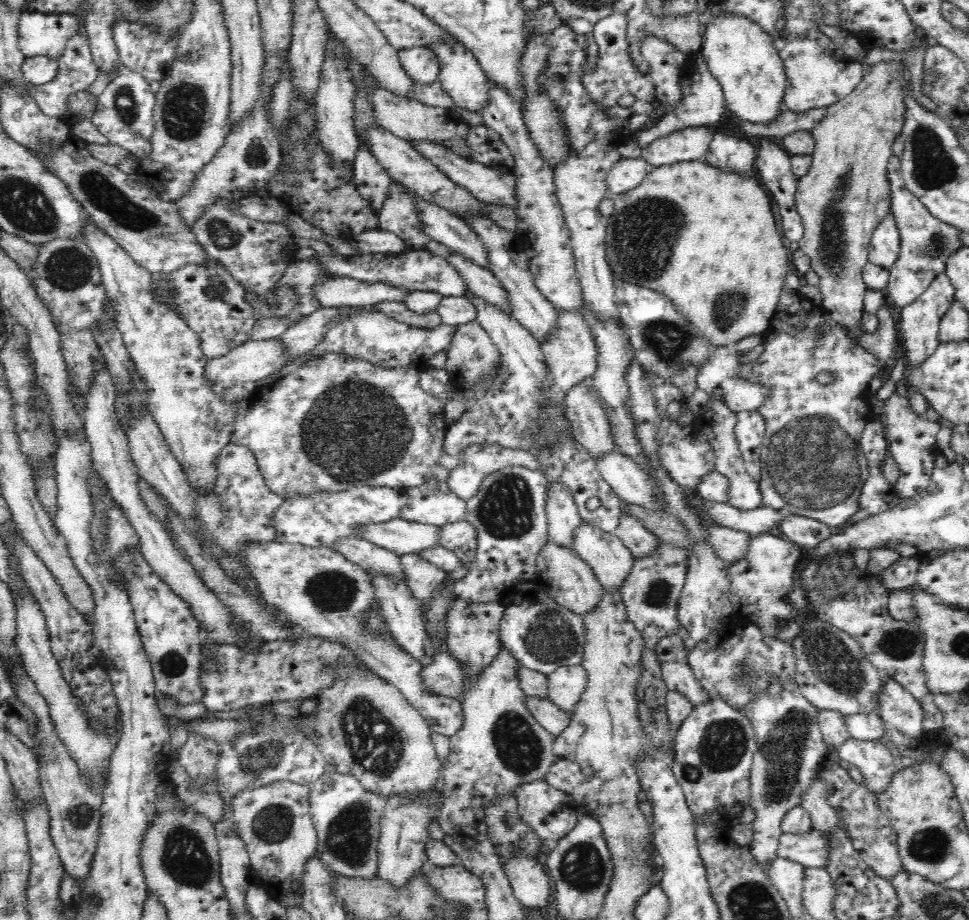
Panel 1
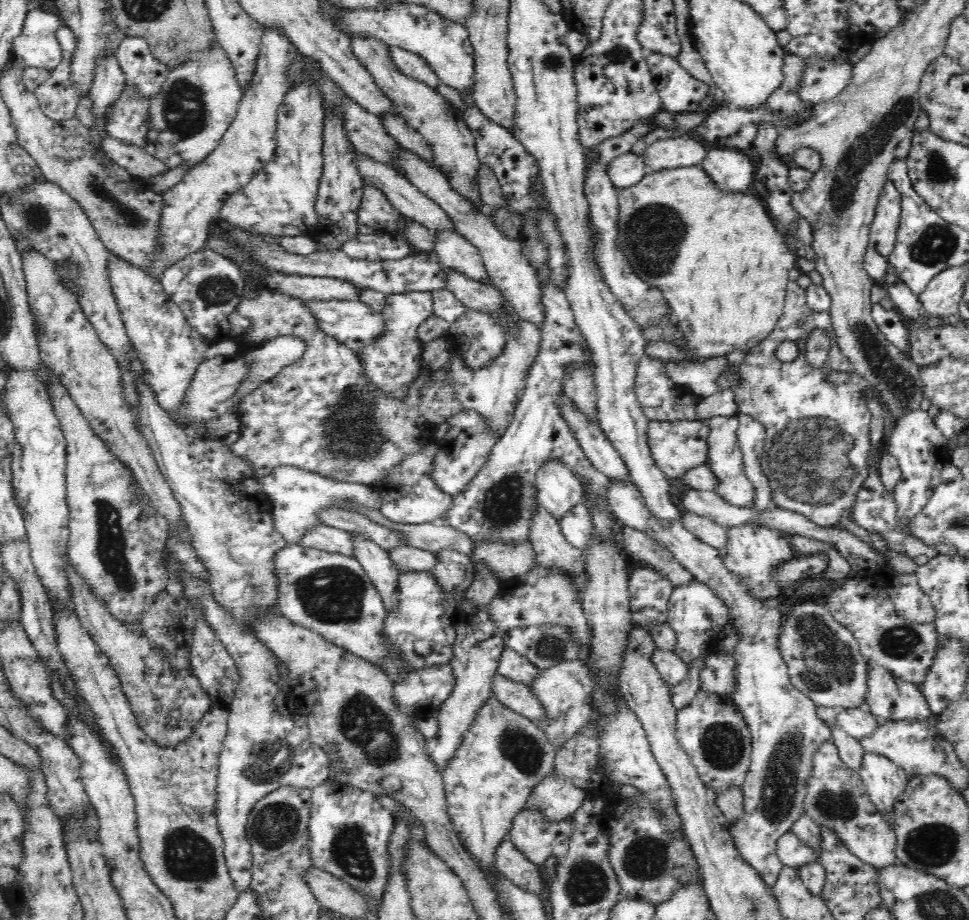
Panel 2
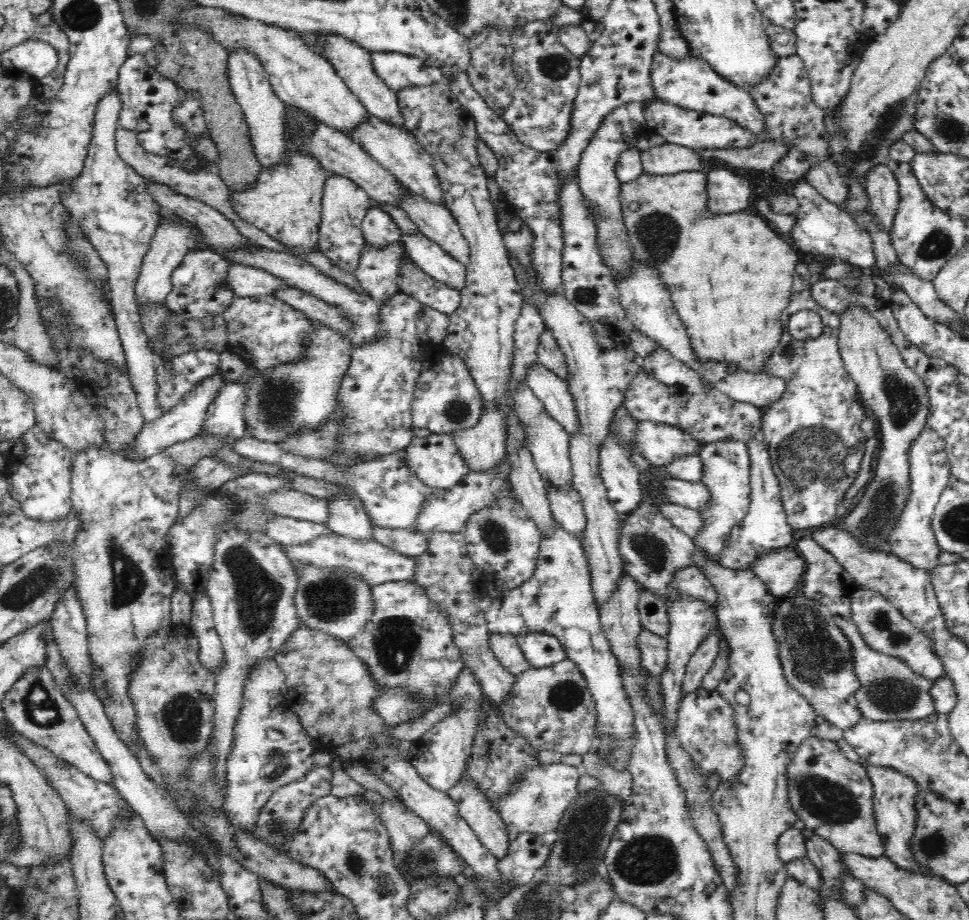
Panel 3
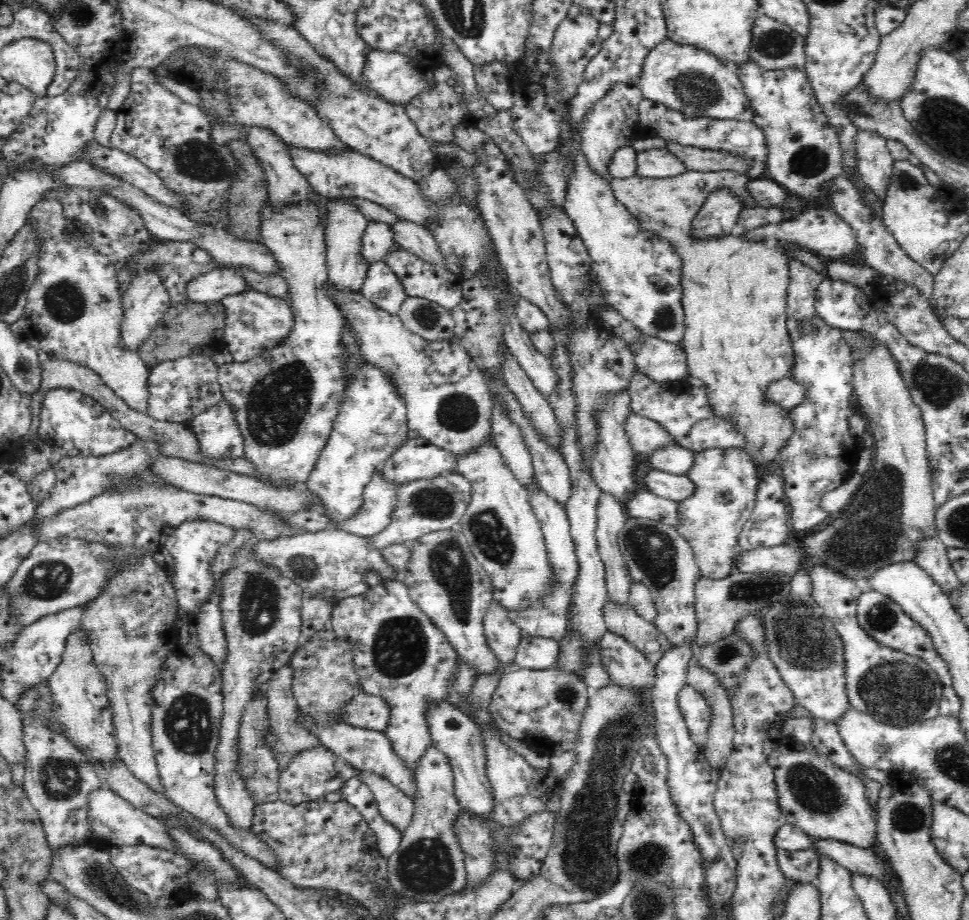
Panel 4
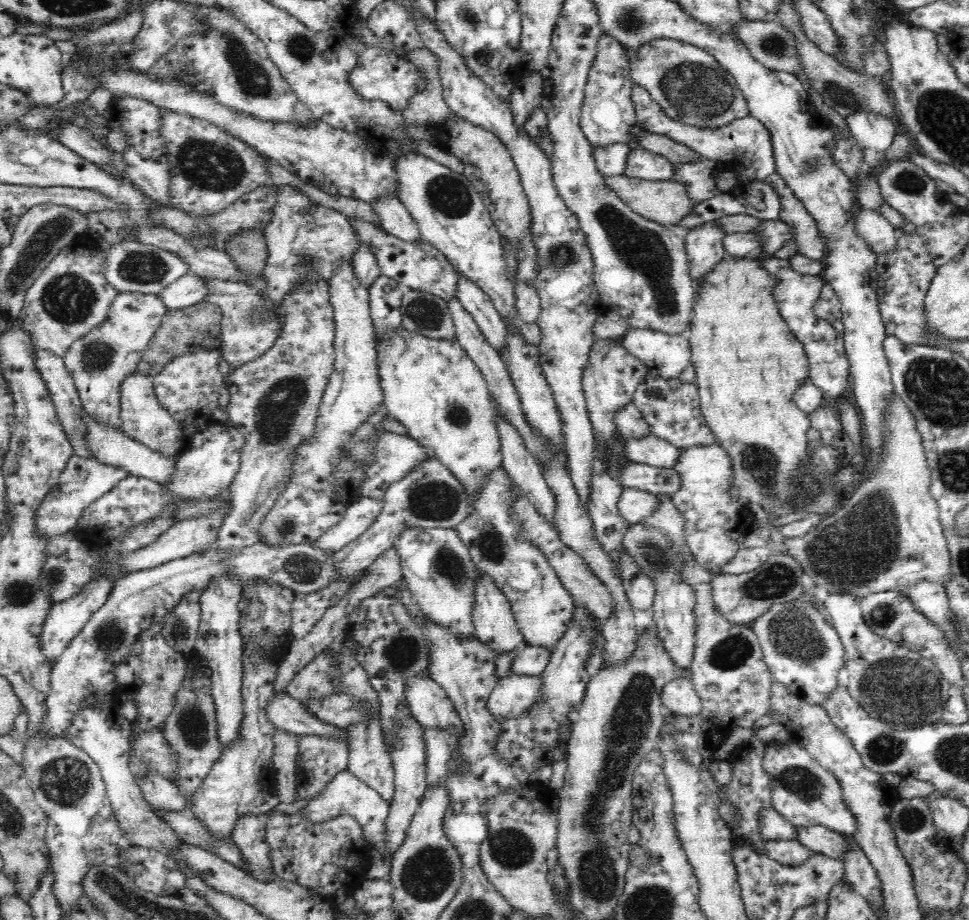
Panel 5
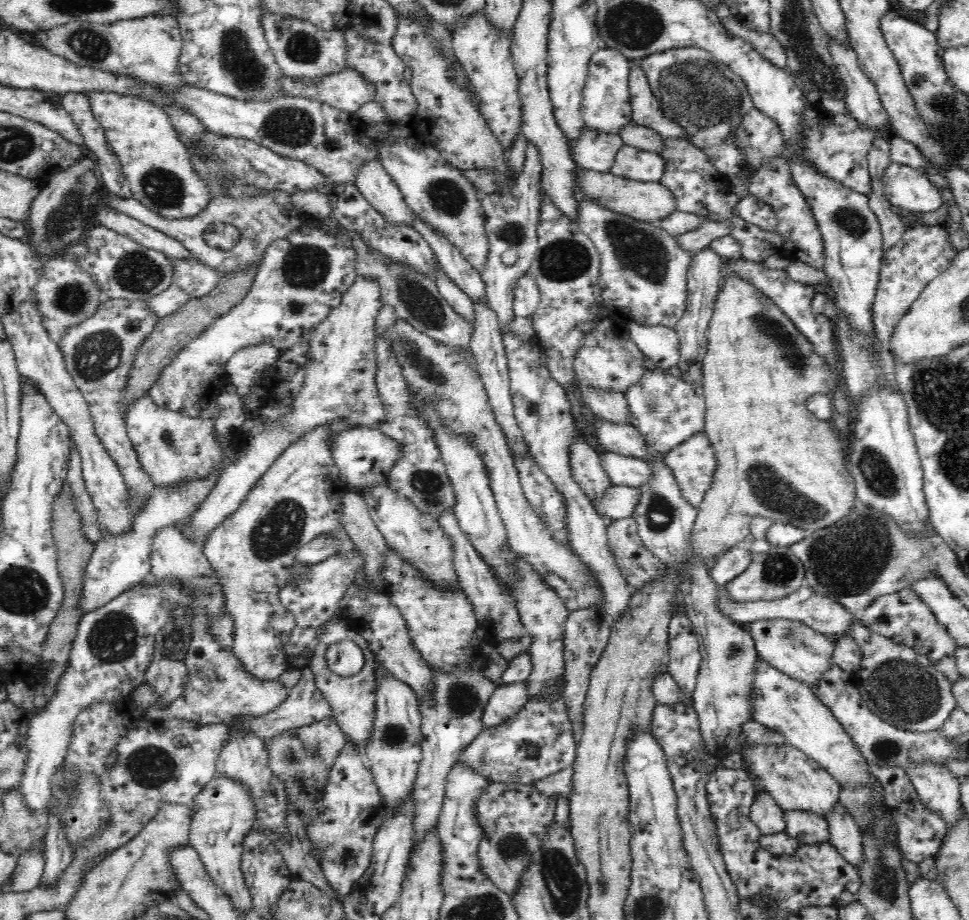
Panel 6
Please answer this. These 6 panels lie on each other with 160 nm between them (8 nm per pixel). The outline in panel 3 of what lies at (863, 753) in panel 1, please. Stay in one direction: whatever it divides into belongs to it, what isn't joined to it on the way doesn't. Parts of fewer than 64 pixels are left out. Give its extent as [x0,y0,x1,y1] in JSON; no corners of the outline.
[867,765,947,881]

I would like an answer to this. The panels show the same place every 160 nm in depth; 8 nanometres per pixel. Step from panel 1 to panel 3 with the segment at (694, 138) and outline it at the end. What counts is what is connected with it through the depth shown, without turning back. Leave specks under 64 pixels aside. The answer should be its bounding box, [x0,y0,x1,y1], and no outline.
[641,144,706,175]

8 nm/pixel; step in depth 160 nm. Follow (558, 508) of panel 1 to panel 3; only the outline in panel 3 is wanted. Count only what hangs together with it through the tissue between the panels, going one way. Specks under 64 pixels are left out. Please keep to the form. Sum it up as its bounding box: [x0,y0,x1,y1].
[514,384,573,489]

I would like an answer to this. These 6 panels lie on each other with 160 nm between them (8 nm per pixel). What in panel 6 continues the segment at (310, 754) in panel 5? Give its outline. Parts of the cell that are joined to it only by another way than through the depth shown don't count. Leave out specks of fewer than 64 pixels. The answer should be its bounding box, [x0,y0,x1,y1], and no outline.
[296,719,347,767]

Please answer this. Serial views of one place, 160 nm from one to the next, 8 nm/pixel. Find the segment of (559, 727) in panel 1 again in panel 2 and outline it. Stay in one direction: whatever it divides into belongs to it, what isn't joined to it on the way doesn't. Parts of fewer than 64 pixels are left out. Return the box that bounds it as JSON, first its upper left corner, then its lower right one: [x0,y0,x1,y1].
[492,674,545,722]

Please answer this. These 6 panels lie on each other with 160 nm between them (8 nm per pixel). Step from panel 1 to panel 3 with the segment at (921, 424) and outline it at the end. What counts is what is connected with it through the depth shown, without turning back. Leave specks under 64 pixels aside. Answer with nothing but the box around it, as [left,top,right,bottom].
[889,423,952,572]

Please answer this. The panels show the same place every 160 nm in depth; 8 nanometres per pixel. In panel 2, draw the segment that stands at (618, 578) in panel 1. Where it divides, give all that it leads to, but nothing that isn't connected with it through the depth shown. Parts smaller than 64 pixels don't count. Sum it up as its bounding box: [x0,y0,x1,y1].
[559,502,594,550]

